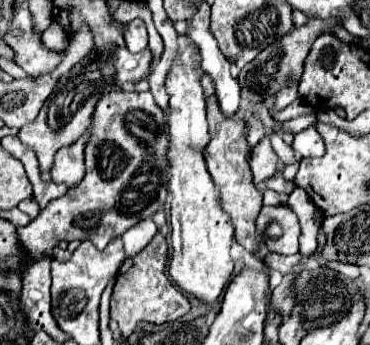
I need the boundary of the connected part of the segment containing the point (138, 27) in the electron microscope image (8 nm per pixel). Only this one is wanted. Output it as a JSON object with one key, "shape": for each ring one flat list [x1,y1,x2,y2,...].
{"shape":[[141,19,131,21,127,33,124,34,124,39,127,49,133,53,135,53,135,49,145,49,148,39,145,23]]}

